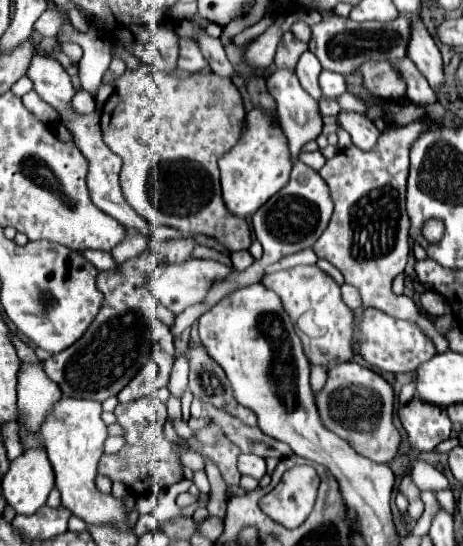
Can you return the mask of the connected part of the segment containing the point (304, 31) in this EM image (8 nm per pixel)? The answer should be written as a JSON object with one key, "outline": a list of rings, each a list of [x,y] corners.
{"outline":[[[304,21],[294,23],[294,25],[292,25],[292,33],[294,33],[294,37],[296,37],[298,41],[310,43],[310,35],[312,35],[312,31],[310,31],[310,27],[308,27]]]}

